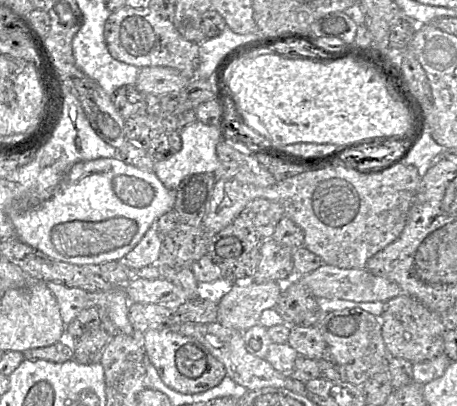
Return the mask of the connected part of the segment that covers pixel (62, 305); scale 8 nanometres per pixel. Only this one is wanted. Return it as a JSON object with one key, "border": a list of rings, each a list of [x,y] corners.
{"border":[[[54,281],[46,284],[58,303],[65,325],[68,325],[81,310],[95,306],[95,296],[83,289],[67,287]]]}

